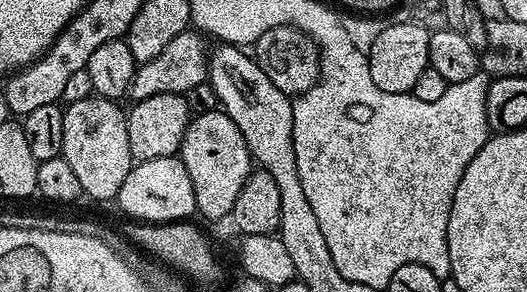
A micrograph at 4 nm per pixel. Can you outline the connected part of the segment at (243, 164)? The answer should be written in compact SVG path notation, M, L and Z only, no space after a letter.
M220 108L198 113L183 135L179 156L183 167L187 167L187 175L191 175L191 187L195 187L197 213L209 221L221 221L224 217L226 220L232 214L235 199L239 199L239 191L243 191L243 183L255 169L243 131Z

